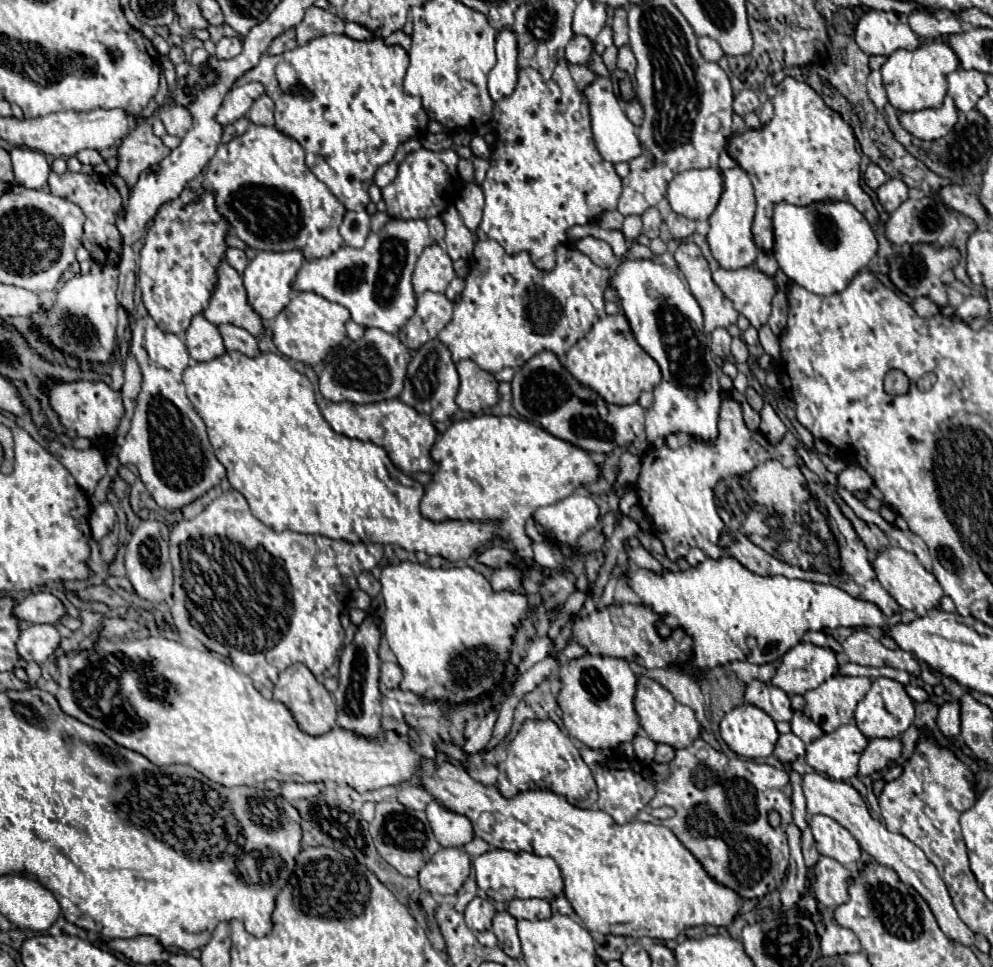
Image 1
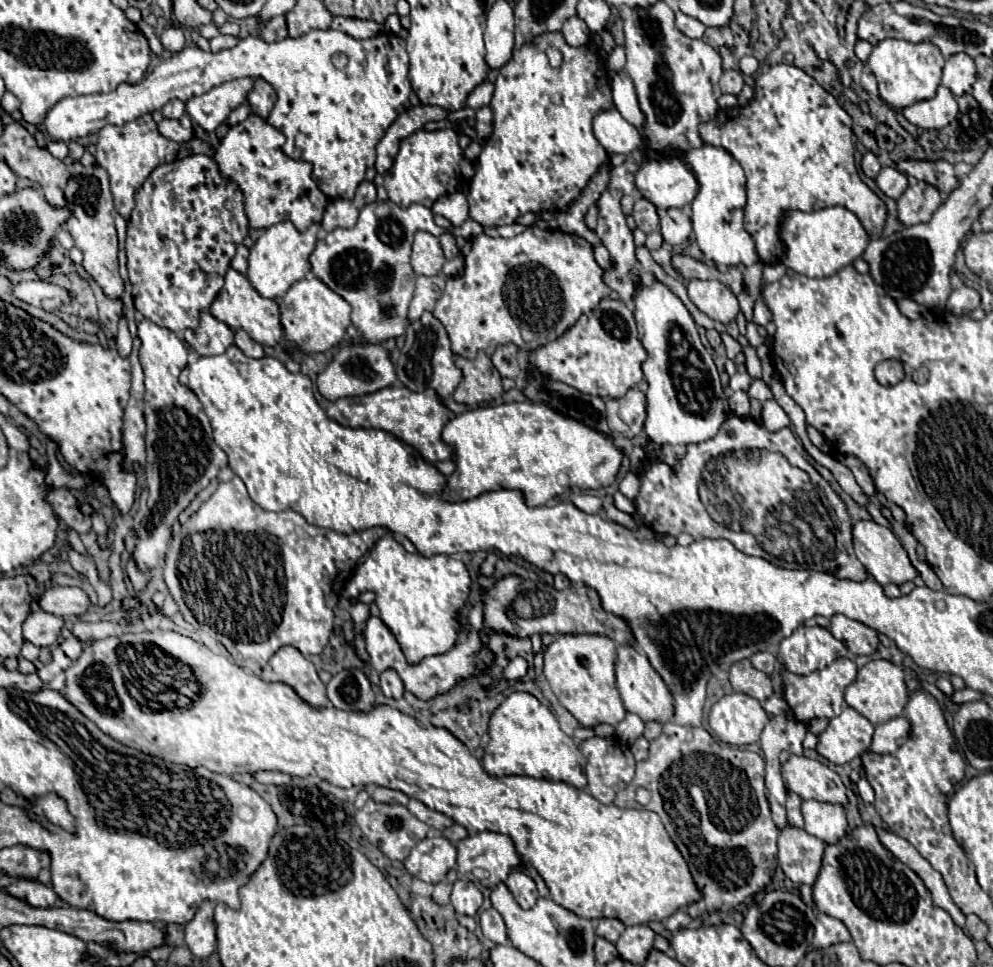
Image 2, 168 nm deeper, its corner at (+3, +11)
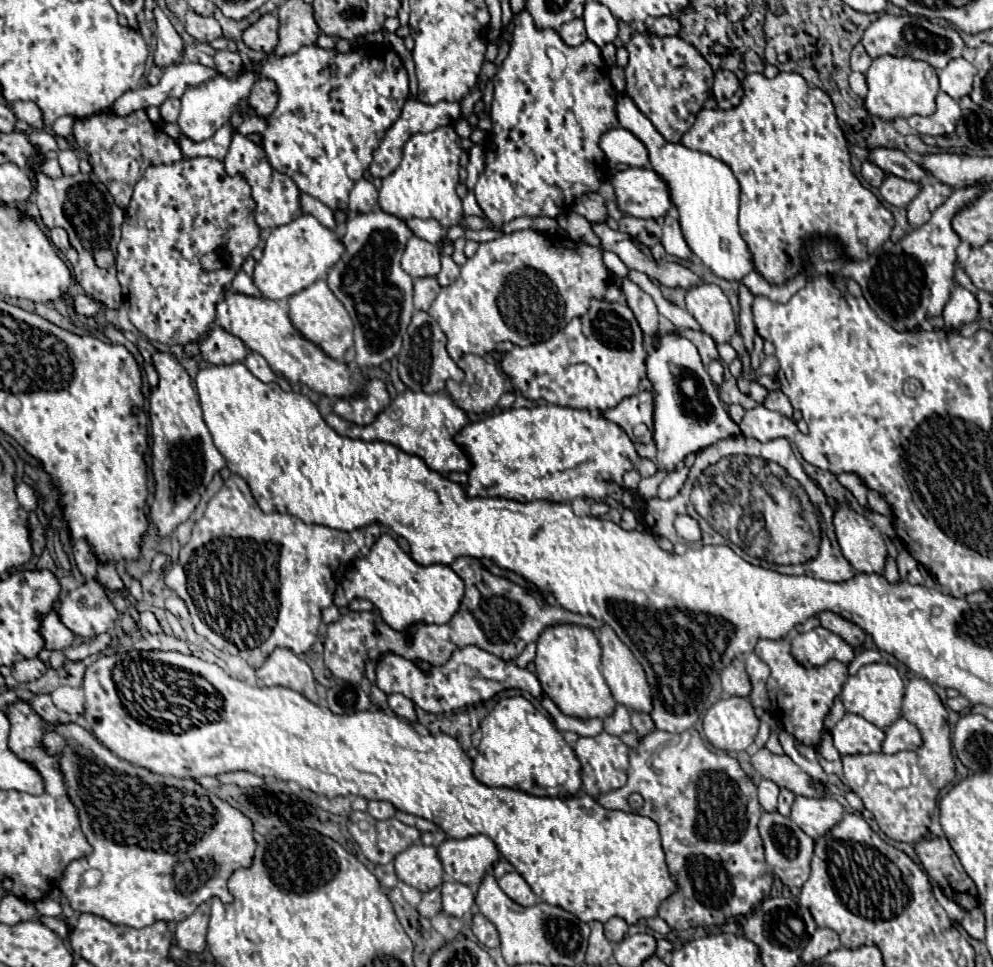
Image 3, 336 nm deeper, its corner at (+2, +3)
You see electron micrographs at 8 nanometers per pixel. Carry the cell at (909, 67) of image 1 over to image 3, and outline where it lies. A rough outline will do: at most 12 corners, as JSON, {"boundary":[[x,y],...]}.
{"boundary":[[878,56],[866,110],[882,120],[928,116],[936,68],[910,56]]}

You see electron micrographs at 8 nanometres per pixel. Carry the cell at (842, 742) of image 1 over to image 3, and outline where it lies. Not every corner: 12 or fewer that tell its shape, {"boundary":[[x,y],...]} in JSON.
{"boundary":[[858,714],[832,730],[840,756],[880,752],[884,732]]}

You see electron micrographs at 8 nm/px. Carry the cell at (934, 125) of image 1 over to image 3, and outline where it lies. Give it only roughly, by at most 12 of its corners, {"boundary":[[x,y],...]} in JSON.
{"boundary":[[936,96],[936,112],[910,116],[918,134],[952,134],[961,118],[958,102]]}

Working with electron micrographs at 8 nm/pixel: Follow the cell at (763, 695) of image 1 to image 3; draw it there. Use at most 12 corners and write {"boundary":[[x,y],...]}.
{"boundary":[[742,658],[722,670],[730,696],[750,696],[750,678]]}

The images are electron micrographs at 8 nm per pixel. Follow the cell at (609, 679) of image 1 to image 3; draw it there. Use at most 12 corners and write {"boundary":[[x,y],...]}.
{"boundary":[[546,628],[534,662],[566,716],[604,720],[616,702],[590,628]]}

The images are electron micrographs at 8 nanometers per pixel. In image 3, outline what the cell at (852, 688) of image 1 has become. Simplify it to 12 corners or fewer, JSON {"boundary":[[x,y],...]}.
{"boundary":[[760,640],[772,716],[818,746],[848,678],[838,660],[804,668],[788,640]]}

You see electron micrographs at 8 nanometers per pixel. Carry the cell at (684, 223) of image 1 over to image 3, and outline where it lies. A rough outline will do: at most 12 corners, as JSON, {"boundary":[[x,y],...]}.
{"boundary":[[666,216],[662,246],[672,256],[690,260],[678,220]]}

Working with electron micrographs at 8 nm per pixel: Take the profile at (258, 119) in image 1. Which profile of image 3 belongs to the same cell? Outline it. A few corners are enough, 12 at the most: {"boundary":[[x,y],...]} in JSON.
{"boundary":[[260,78],[254,82],[248,104],[260,118],[278,104],[276,84]]}

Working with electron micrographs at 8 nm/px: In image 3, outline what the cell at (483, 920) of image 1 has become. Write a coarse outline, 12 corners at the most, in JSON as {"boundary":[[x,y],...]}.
{"boundary":[[460,882],[442,884],[442,906],[462,918],[474,892]]}

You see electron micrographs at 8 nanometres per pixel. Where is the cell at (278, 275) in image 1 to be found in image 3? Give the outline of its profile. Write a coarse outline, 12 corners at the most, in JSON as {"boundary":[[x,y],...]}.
{"boundary":[[300,216],[268,236],[254,284],[270,300],[326,276],[336,232]]}

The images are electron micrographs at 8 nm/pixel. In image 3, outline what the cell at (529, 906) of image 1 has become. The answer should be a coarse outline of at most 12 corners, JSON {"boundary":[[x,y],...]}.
{"boundary":[[504,874],[500,888],[516,904],[534,906],[536,894],[518,874]]}

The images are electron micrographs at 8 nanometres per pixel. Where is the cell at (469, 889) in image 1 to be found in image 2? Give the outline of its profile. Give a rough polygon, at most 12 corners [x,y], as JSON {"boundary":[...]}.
{"boundary":[[455,870],[445,880],[435,884],[431,898],[441,906],[449,904],[449,892],[453,880],[457,880]]}

